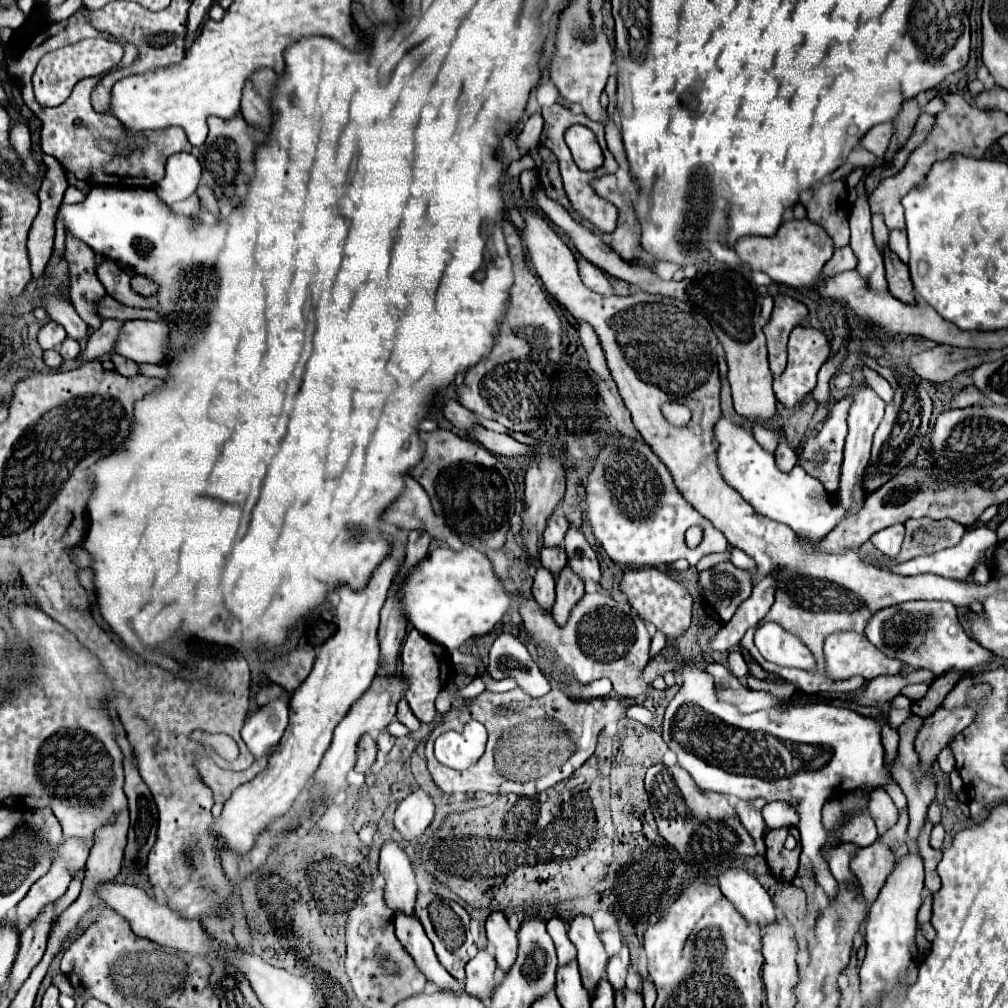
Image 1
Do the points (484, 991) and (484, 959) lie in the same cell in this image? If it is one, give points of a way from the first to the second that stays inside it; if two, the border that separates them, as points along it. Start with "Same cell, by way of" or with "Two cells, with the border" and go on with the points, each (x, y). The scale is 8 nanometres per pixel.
Same cell, by way of (483, 975)

